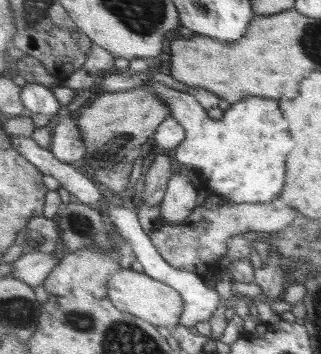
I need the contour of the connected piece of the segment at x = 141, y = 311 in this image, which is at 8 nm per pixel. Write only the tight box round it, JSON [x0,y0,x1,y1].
[106,268,186,328]

